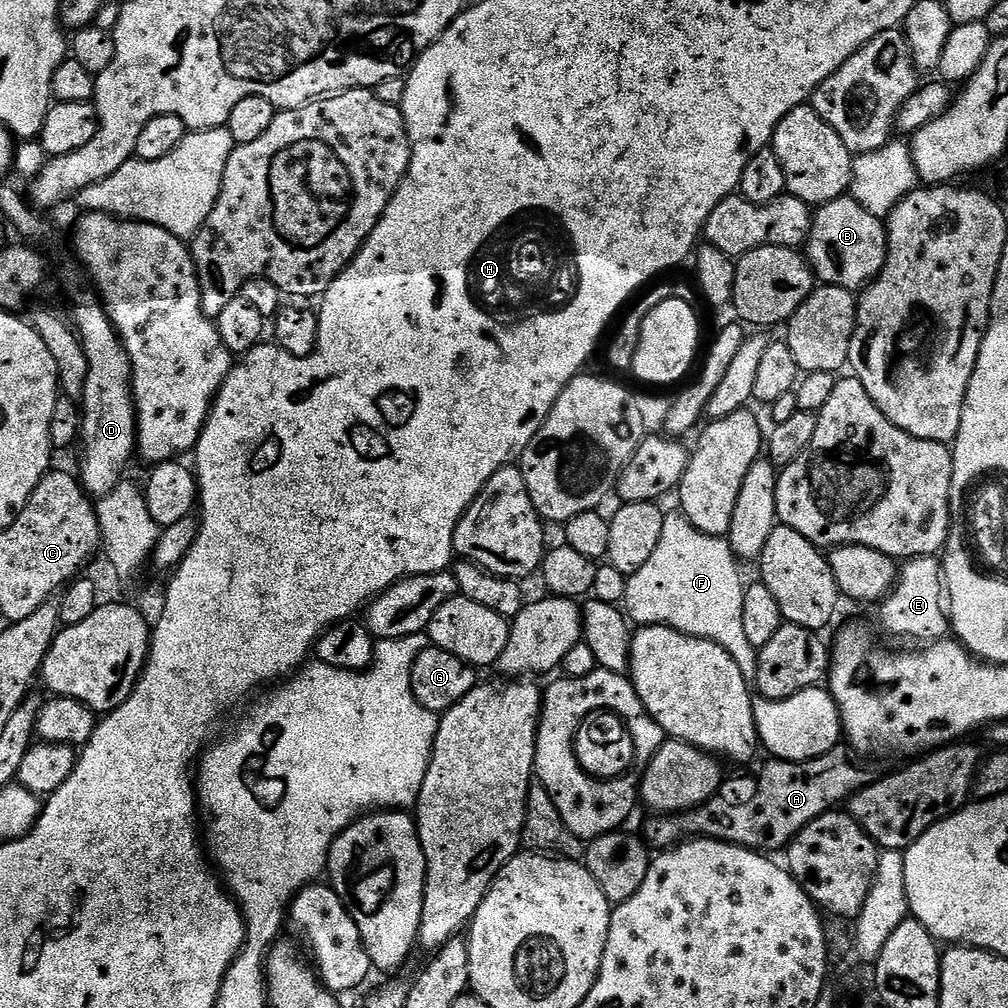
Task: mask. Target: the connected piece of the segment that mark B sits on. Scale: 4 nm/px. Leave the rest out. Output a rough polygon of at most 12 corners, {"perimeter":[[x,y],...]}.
{"perimeter":[[849,195],[814,214],[806,259],[853,294],[888,257],[885,221]]}

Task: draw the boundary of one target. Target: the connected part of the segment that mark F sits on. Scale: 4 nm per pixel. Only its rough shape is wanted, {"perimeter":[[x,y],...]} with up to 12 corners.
{"perimeter":[[669,511],[623,611],[712,640],[755,681],[725,537]]}

